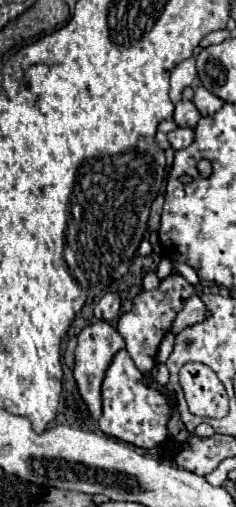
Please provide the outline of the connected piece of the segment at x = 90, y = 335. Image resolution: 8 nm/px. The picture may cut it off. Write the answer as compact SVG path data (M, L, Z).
M98 321L92 323L88 327L84 327L78 333L78 345L74 351L74 379L78 385L78 393L82 397L82 401L88 403L88 410L91 416L98 420L102 415L102 397L101 387L104 373L112 361L112 357L124 347L124 339L122 335L116 331L116 327L112 327L108 321Z

